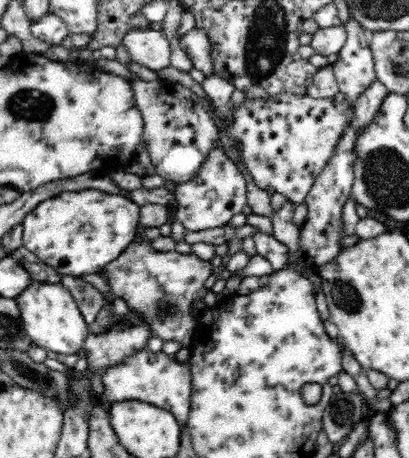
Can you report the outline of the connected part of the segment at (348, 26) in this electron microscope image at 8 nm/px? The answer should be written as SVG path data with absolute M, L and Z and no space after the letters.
M353 17L341 25L346 30L347 40L332 69L339 90L345 94L346 101L354 105L359 94L378 80L369 46L371 32L356 24Z

